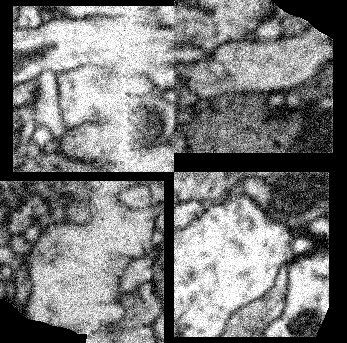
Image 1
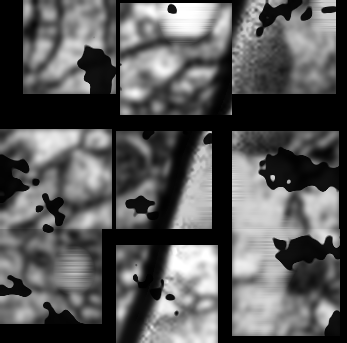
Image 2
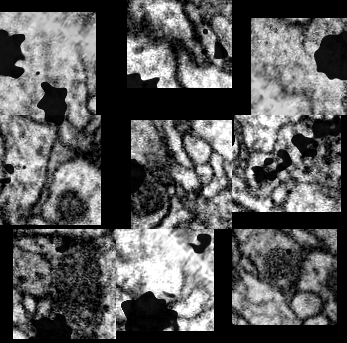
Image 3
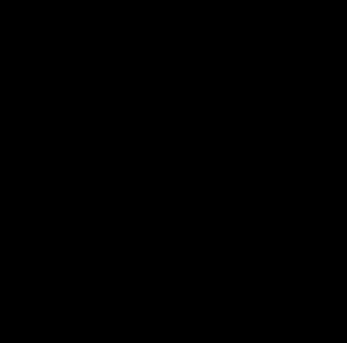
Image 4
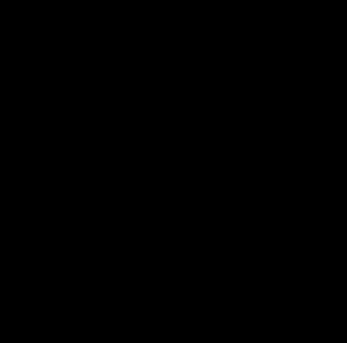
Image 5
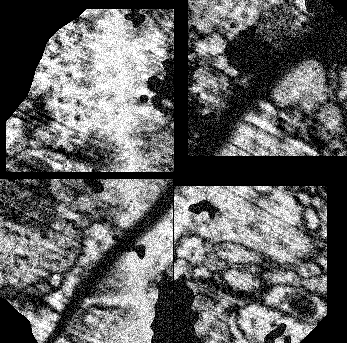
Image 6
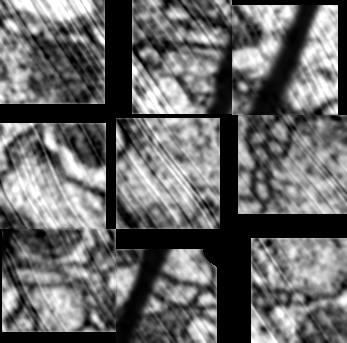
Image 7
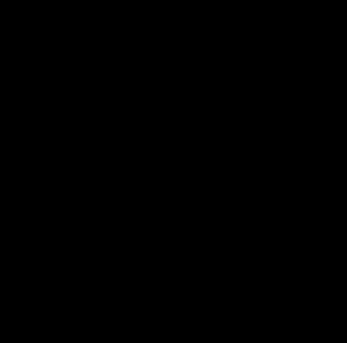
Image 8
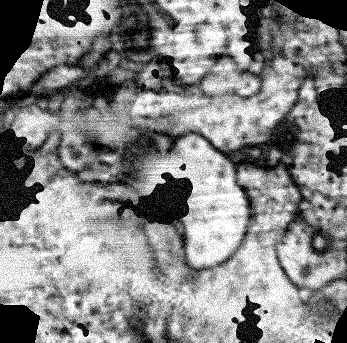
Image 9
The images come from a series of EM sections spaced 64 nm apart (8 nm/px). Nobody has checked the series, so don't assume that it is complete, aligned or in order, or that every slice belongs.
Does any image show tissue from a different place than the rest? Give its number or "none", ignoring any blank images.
9

